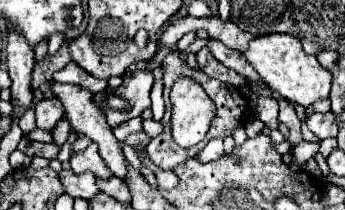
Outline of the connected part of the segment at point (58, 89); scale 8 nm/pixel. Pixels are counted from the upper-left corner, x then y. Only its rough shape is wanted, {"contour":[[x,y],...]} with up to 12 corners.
{"contour":[[54,83],[66,119],[98,145],[100,157],[116,177],[126,179],[128,161],[80,85]]}

